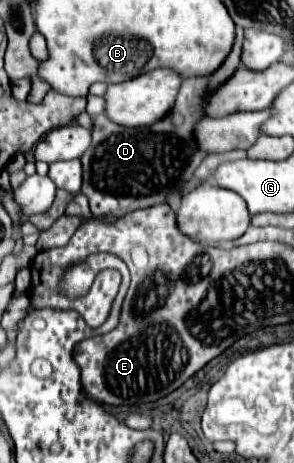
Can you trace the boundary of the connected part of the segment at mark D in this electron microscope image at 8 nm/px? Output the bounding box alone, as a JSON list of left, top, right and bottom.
[80,30,242,218]

